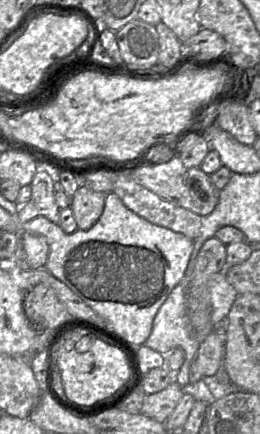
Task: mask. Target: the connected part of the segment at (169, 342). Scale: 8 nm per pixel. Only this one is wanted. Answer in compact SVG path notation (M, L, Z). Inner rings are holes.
M184 275L182 281L173 288L159 308L151 334L144 345L162 355L167 355L174 348L183 349L185 359L177 372L176 382L184 387L190 383L189 367L196 357L199 344L191 334Z

